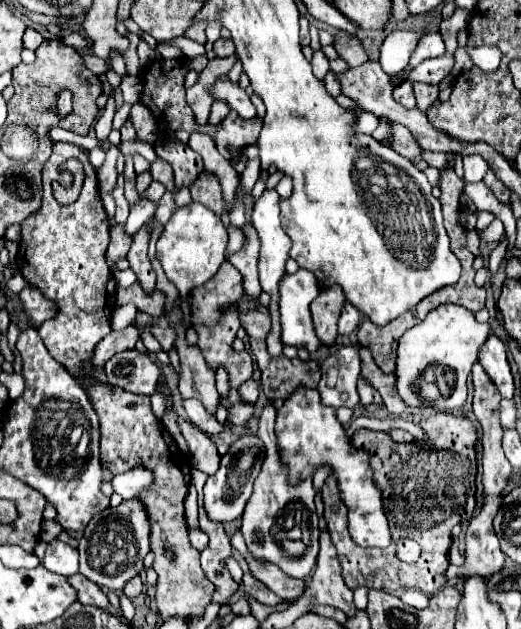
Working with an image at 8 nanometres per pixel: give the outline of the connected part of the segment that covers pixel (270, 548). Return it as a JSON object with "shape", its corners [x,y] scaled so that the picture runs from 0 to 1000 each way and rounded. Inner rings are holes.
{"shape":[[[516,644],[505,650],[501,666],[497,666],[497,688],[493,692],[509,701],[512,723],[505,733],[505,746],[501,746],[497,758],[489,762],[486,784],[482,784],[474,806],[466,812],[463,844],[466,844],[474,873],[486,882],[486,889],[532,898],[551,917],[589,921],[605,901],[608,879],[612,879],[612,825],[608,825],[605,797],[601,797],[605,777],[601,777],[597,758],[589,758],[585,765],[574,765],[570,771],[555,771],[555,746],[547,746],[551,739],[539,733],[539,717],[536,717],[532,695],[524,685],[528,660],[532,660],[528,647]],[[551,860],[585,863],[589,873],[585,873],[582,886],[559,889],[547,876]]]}

